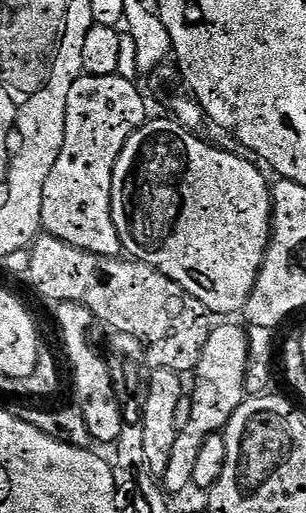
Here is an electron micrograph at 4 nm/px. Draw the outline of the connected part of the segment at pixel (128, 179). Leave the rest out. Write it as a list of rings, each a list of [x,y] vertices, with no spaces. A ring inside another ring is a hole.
[[[168,117],[169,119],[155,118],[145,122],[132,134],[126,148],[122,150],[122,156],[118,158],[118,164],[114,170],[112,215],[114,224],[118,228],[123,253],[129,259],[145,262],[150,268],[162,272],[162,276],[170,276],[170,280],[174,280],[174,284],[182,284],[182,288],[186,288],[186,292],[190,292],[190,296],[194,296],[194,300],[202,300],[202,304],[206,304],[206,308],[211,310],[213,315],[236,314],[239,310],[241,313],[247,307],[250,296],[254,292],[260,270],[264,267],[264,258],[268,255],[269,243],[272,240],[272,186],[264,179],[265,171],[255,161],[249,160],[247,157],[239,158],[238,155],[231,154],[228,150],[219,150],[218,147],[203,142],[199,133],[188,130],[171,117]]]

